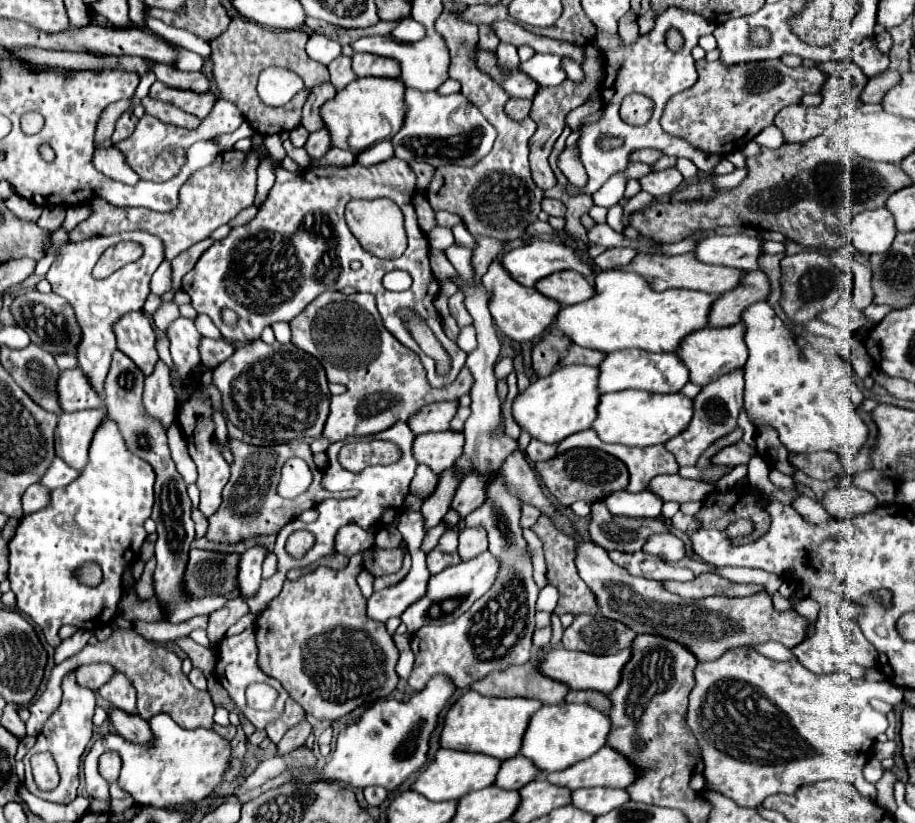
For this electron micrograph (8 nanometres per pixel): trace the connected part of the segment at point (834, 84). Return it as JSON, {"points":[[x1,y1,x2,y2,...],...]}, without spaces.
{"points":[[823,62,823,64,819,64,819,68,825,70,825,74,827,74,827,82,821,90,823,102,815,108,809,108,803,104,787,106,773,120,773,124,783,132,783,138,789,144,801,144,801,142,807,142,807,140,819,136,829,124,833,124,835,120,839,120,843,116,855,114,855,110,861,106,859,92,867,84,867,76,863,76,859,66,855,66,851,62]]}

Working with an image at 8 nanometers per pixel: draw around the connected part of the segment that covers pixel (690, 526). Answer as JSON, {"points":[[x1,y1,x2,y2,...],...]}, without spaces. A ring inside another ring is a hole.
{"points":[[677,512,673,518,671,518,671,524,675,528,675,532,695,532,699,530,699,524,693,516,685,516,683,512]]}

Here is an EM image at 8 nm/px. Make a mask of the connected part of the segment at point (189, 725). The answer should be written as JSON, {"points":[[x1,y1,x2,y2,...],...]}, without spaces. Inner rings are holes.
{"points":[[131,628,131,630,113,632,111,638,101,644,85,646,81,652,77,652,75,656,67,658,65,662,61,662,59,666,55,666,51,670,45,692,41,694,39,700,31,702,31,706,29,706,31,718,27,720,27,734,35,736,41,730,43,720,47,720,51,716,51,710,55,710,55,706,59,706,59,698,62,698,63,695,61,683,65,674,69,674,85,664,101,664,101,662,111,664,115,672,125,674,127,680,133,684,133,688,137,692,137,710,139,710,141,718,149,720,153,714,167,712,181,728,187,728,187,730,213,728,215,706,211,702,209,692,201,692,191,686,189,678,181,672,181,660,171,650,157,648,153,642,139,638,139,634,135,634,135,630]]}

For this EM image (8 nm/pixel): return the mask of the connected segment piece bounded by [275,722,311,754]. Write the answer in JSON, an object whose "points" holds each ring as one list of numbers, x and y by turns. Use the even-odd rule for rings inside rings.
{"points":[[301,722,299,726,291,728,275,746,275,754,287,754,291,750,295,750,297,746,305,744,307,736,311,734,311,724,309,722]]}

